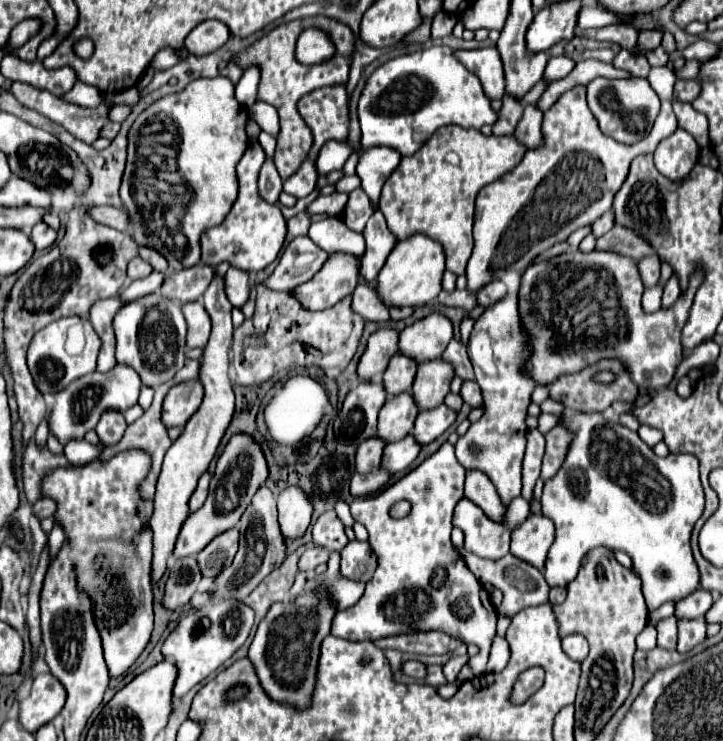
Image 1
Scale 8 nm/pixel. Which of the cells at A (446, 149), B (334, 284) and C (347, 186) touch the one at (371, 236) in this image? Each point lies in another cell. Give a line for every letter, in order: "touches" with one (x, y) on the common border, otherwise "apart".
A: touches (386, 224)
B: touches (359, 266)
C: apart

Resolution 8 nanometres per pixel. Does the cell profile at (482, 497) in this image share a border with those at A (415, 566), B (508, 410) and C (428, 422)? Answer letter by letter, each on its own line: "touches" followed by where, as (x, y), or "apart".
A: touches (464, 483)
B: touches (490, 482)
C: apart

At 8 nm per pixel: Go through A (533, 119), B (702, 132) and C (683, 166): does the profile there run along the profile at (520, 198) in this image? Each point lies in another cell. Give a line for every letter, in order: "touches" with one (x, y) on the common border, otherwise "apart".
A: touches (541, 133)
B: touches (674, 112)
C: touches (663, 140)

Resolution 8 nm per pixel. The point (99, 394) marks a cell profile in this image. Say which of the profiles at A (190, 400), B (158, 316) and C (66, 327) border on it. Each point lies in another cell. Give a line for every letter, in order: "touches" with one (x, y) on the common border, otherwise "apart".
A: apart
B: touches (133, 371)
C: touches (72, 381)

